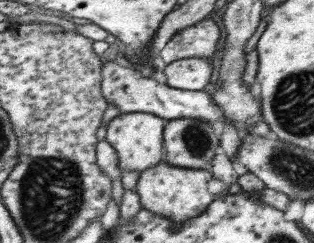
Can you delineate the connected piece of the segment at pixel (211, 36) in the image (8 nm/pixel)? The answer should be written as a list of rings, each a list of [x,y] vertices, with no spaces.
[[[207,17],[197,24],[177,31],[171,40],[161,49],[161,60],[165,64],[183,58],[209,58],[217,54],[219,40],[223,38],[221,28]]]

